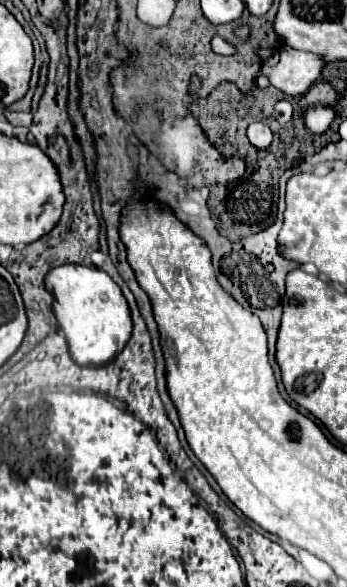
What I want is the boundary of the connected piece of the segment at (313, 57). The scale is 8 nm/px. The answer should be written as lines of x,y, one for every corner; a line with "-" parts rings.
284,46
280,50
280,62
274,66
264,64
260,74
268,76
270,84
286,96
302,96
316,80
320,80
324,66
320,54
296,54
296,50

